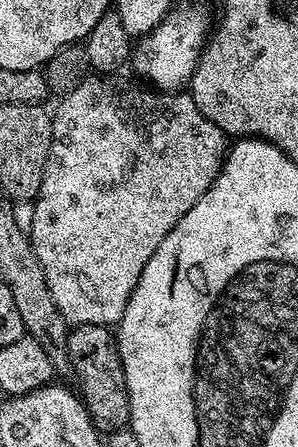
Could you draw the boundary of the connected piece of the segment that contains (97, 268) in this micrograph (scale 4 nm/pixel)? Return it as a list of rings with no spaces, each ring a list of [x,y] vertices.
[[[93,74],[75,90],[64,93],[57,104],[57,113],[52,113],[53,137],[51,146],[47,154],[47,162],[43,170],[41,188],[37,191],[36,200],[32,201],[33,221],[31,230],[27,234],[33,242],[33,249],[39,258],[39,266],[43,266],[43,274],[47,278],[47,286],[51,290],[51,298],[55,298],[55,306],[63,314],[65,323],[70,326],[79,324],[104,324],[106,326],[116,326],[123,318],[123,310],[127,310],[127,302],[155,250],[159,250],[159,242],[167,233],[199,202],[203,194],[213,185],[213,179],[221,173],[221,165],[227,155],[227,137],[215,122],[211,122],[195,106],[193,97],[188,91],[178,90],[176,92],[162,92],[160,90],[150,90],[148,87],[136,88],[133,84],[128,84],[125,80],[113,80],[109,74]]]

